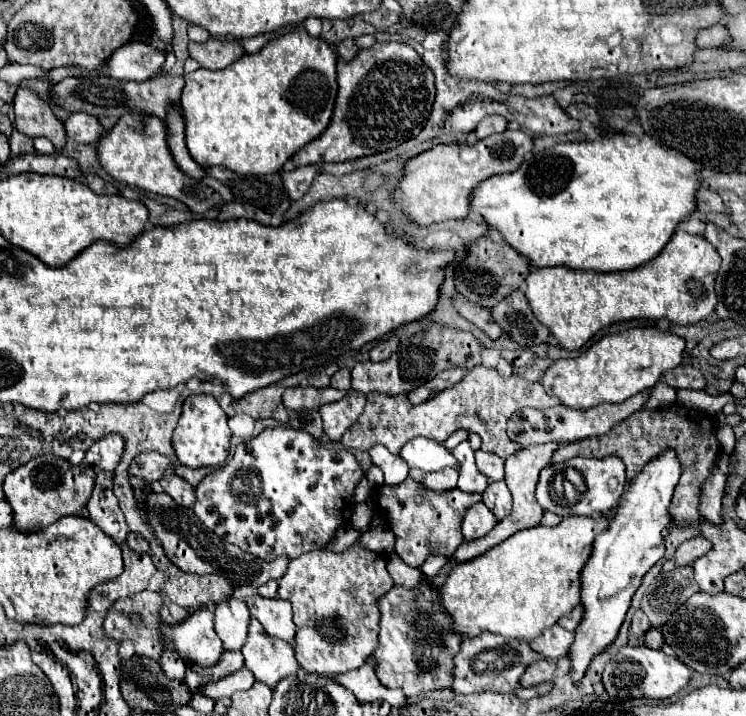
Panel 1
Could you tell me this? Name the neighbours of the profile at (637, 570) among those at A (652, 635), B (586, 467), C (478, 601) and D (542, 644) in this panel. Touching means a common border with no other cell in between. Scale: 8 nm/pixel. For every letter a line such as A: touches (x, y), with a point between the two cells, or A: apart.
A: apart
B: touches (620, 497)
C: touches (588, 559)
D: touches (572, 643)

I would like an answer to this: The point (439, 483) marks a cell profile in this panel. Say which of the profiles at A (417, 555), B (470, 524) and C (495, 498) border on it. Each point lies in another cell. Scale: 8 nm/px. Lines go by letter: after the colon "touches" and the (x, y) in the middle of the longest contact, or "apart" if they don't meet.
A: touches (429, 488)
B: apart
C: apart

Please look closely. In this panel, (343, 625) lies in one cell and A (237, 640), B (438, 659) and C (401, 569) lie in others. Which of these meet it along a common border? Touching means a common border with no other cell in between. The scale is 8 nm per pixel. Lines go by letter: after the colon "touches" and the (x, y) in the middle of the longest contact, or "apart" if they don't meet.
A: apart
B: touches (377, 621)
C: touches (388, 572)

